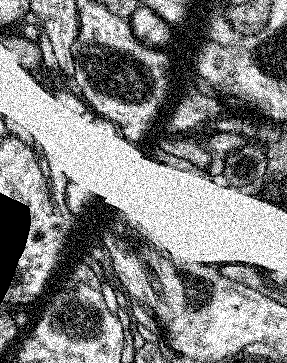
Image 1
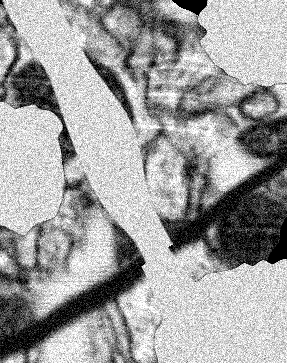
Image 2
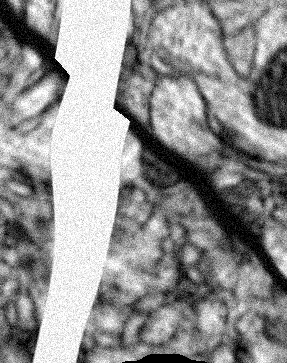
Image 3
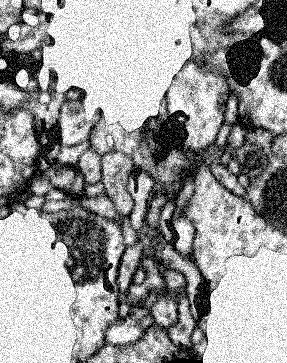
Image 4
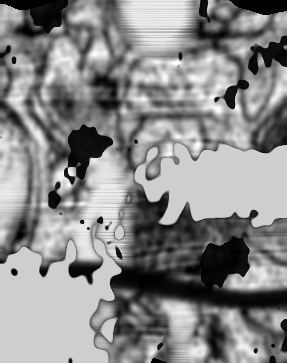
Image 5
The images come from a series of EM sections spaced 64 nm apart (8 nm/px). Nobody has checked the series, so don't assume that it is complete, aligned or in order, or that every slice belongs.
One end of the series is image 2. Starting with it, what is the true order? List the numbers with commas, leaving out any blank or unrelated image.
2, 4, 1, 3, 5

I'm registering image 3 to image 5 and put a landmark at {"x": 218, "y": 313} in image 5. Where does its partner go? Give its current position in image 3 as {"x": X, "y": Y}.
{"x": 241, "y": 327}

